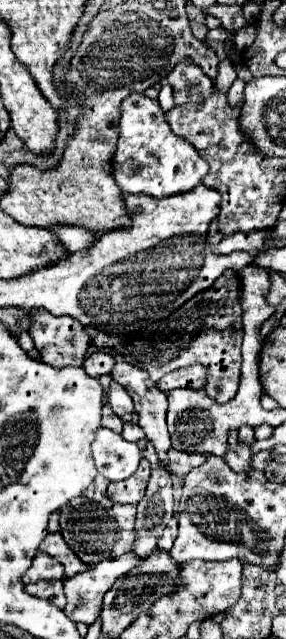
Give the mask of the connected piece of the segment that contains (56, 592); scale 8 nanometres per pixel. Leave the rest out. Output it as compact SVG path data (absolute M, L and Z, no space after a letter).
M39 580L35 584L27 584L25 590L37 598L45 598L45 600L51 600L55 606L59 608L65 608L67 600L65 600L65 594L63 594L63 584L61 580Z

